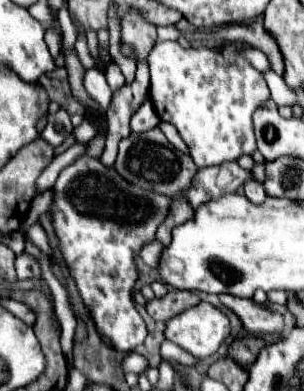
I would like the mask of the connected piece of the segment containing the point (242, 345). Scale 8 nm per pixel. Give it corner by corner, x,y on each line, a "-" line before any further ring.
247,336
247,338
241,338
241,340
235,340
231,346
229,346
229,358
233,358
241,368
251,368
257,360
257,354
259,350
265,346
265,342
261,338
253,338
253,336

